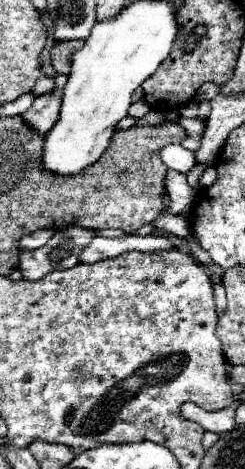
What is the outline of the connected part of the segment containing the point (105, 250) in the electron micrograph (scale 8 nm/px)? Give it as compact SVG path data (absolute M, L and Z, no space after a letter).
M128 235L128 237L94 237L82 251L80 251L80 261L82 263L96 263L100 259L110 259L116 255L122 255L126 251L160 251L160 249L170 249L172 241L164 235Z

